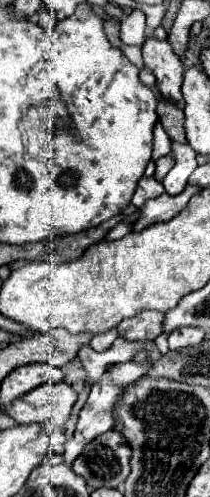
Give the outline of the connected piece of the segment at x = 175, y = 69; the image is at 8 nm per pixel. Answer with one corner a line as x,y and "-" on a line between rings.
148,37
142,45
144,65
154,73
158,91
170,103
182,107
182,73
184,65
178,55
174,55
170,43

